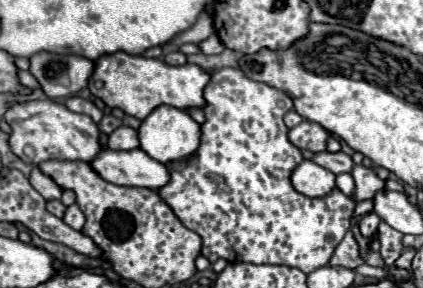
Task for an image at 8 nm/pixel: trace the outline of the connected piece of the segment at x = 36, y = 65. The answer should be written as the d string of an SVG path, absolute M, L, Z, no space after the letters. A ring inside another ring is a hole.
M40 51L30 57L30 73L50 99L72 97L84 89L88 85L88 77L92 75L92 67L92 61L76 55ZM48 69L54 71L52 77L48 77Z

